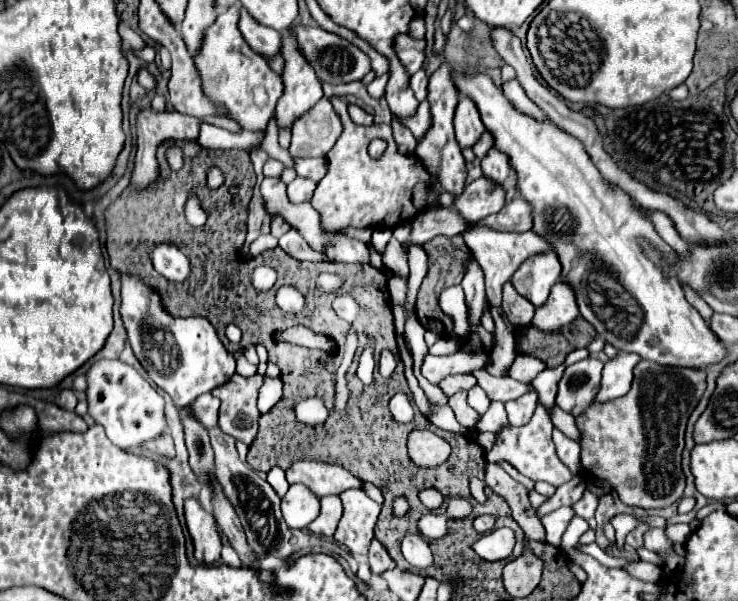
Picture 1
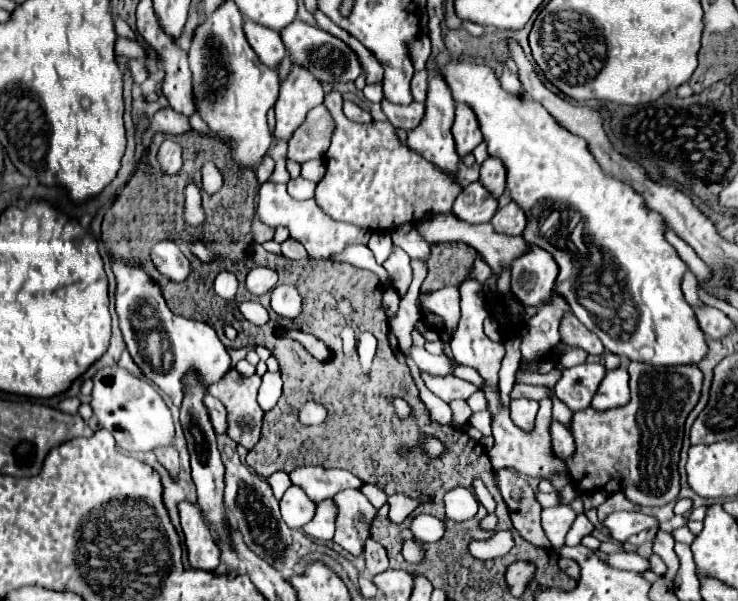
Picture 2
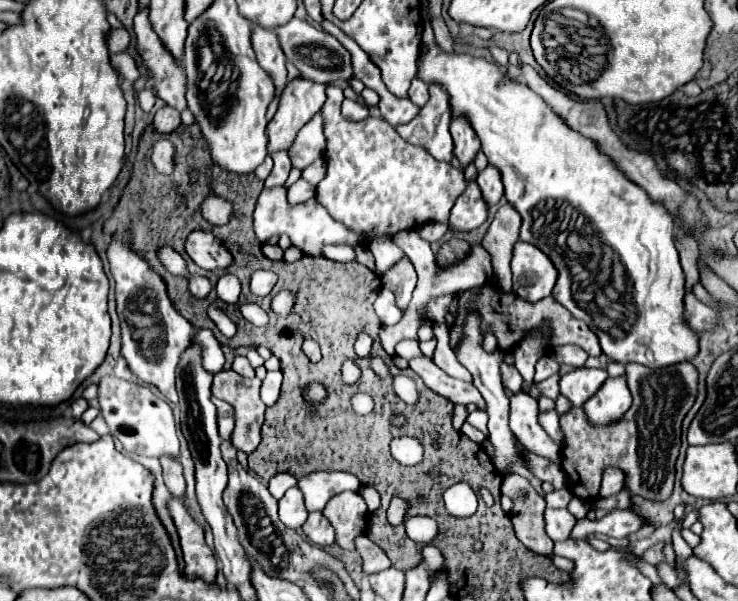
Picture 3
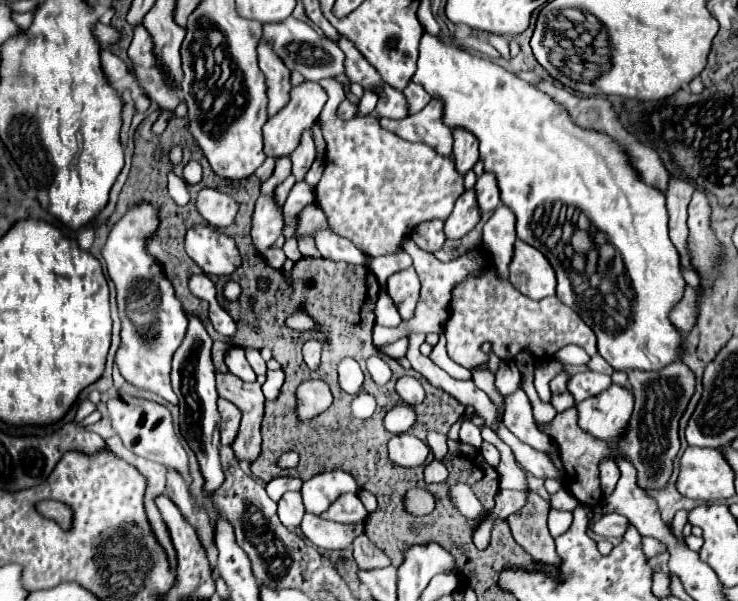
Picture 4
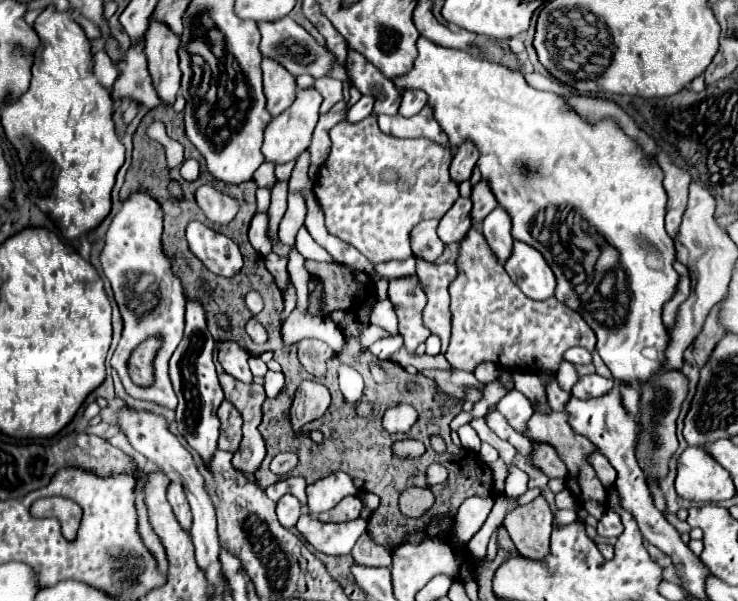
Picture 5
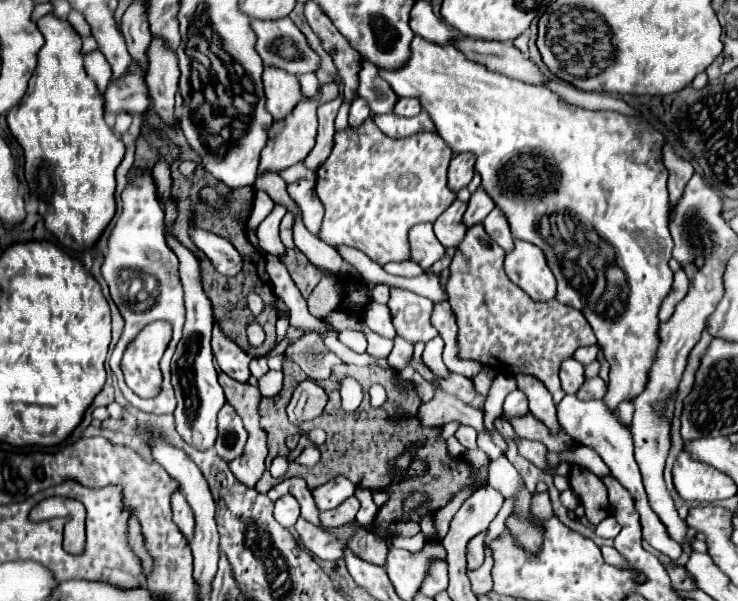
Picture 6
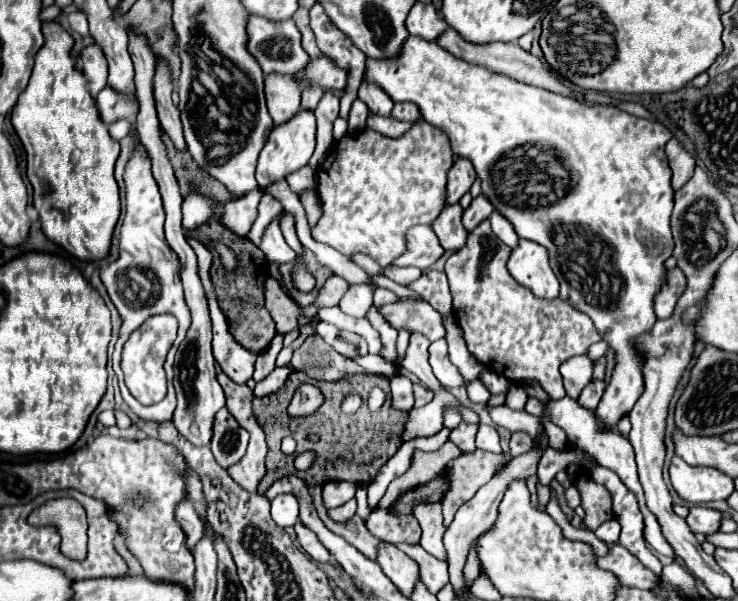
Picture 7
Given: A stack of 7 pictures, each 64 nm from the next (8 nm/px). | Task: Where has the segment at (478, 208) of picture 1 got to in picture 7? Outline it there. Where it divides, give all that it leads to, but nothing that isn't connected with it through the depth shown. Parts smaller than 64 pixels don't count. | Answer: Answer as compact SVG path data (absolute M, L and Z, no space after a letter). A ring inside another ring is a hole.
M460 204L444 206L440 216L434 220L432 230L436 232L436 236L440 240L440 246L444 250L456 252L460 246L464 246L466 238L468 238L468 232L462 226L462 208L460 208Z

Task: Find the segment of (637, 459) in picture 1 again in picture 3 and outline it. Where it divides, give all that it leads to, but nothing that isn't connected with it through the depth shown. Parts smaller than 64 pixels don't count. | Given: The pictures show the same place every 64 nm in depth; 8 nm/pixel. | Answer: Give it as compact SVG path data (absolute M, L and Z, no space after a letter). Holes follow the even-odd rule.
M690 362L668 368L646 368L640 364L626 366L626 382L634 396L632 408L616 424L594 428L588 424L582 408L570 408L560 416L564 434L562 468L566 472L568 490L586 500L596 500L604 468L616 466L626 474L626 484L634 496L666 500L674 486L674 462L680 450L680 424L692 408L698 386L698 370Z

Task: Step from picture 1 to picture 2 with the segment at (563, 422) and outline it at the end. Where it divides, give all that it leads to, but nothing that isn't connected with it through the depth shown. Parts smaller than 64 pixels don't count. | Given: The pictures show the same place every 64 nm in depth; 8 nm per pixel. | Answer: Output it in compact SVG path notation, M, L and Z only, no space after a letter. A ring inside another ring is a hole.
M554 400L554 418L558 420L558 422L562 422L564 426L568 426L570 424L570 418L572 418L572 410L562 402L562 400Z

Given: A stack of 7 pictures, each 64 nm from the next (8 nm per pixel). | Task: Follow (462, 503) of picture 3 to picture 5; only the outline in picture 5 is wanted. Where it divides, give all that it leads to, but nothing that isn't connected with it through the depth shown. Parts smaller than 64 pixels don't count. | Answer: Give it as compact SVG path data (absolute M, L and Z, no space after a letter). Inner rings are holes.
M470 496L466 498L454 518L454 540L458 546L468 544L468 540L482 528L490 510L494 508L496 496Z

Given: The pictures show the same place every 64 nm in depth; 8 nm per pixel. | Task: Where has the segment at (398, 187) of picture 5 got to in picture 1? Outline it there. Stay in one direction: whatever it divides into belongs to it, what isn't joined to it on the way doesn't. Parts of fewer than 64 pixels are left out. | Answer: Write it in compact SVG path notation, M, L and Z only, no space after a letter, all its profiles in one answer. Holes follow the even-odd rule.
M330 98L332 106L336 108L344 132L336 140L334 148L326 154L328 158L328 172L326 176L318 182L314 196L312 196L312 206L320 212L322 222L326 228L338 230L346 226L354 228L394 228L396 224L404 220L412 220L418 216L422 210L428 208L428 192L438 194L438 204L440 206L452 206L454 196L452 192L444 190L440 182L420 164L420 160L414 154L400 154L392 136L392 126L390 124L370 124L370 126L358 126L350 120L346 112L346 104L340 98ZM374 138L386 140L386 150L380 158L372 158L368 154L368 144Z

